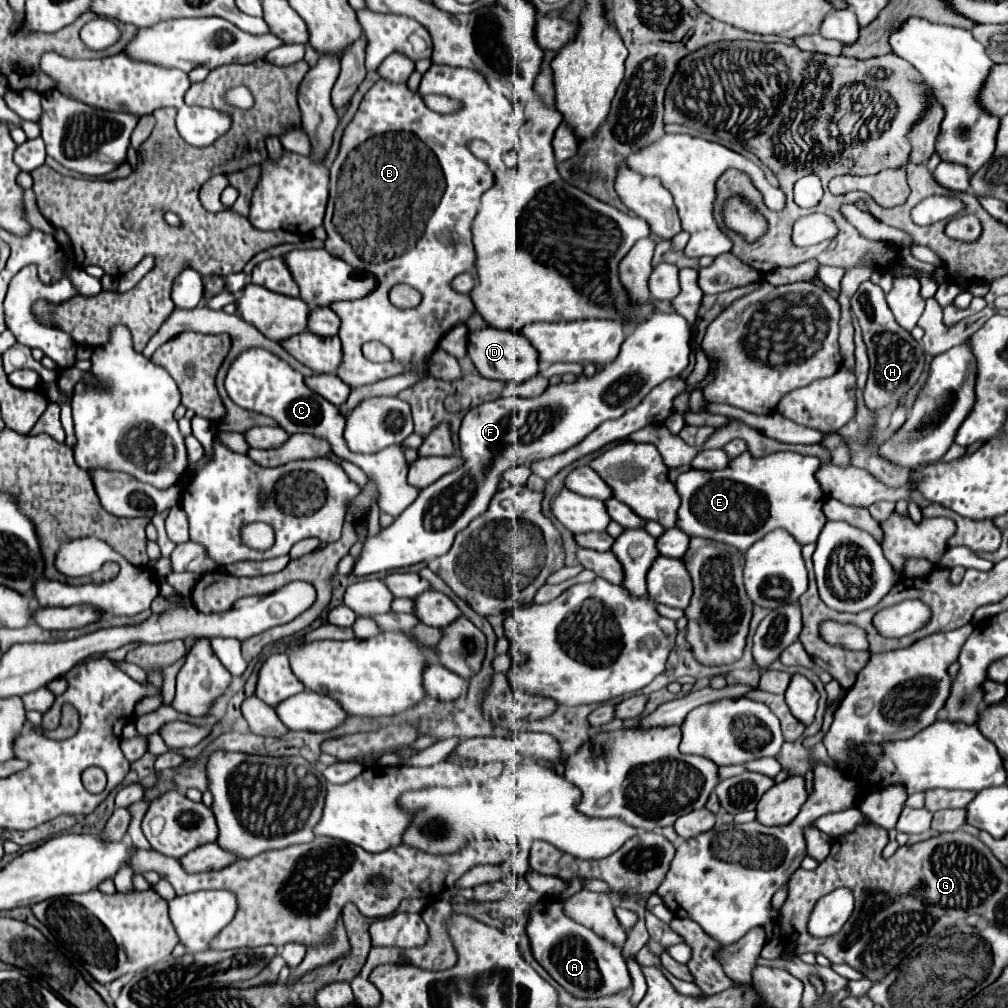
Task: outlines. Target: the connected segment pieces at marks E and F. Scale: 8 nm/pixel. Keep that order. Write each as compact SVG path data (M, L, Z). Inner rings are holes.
M743 452L739 458L733 458L721 470L695 470L679 474L677 492L681 496L681 506L677 510L677 528L687 536L699 536L707 540L715 540L721 544L729 544L741 552L745 552L755 540L763 538L767 532L775 528L787 530L801 546L817 542L825 516L821 506L825 502L823 490L819 490L819 482L815 482L815 470L819 468L819 458L801 456L797 452L775 452L763 458L753 458L749 452Z
M653 312L645 322L633 328L617 358L593 376L581 374L571 384L549 384L543 394L533 398L497 398L495 402L485 402L469 410L459 430L461 458L465 464L421 490L415 502L407 506L389 528L369 536L351 574L367 576L389 572L445 554L455 534L487 510L505 470L517 464L531 464L537 458L551 458L579 444L601 422L619 418L641 404L657 384L681 374L689 366L689 338L691 330L681 314Z

